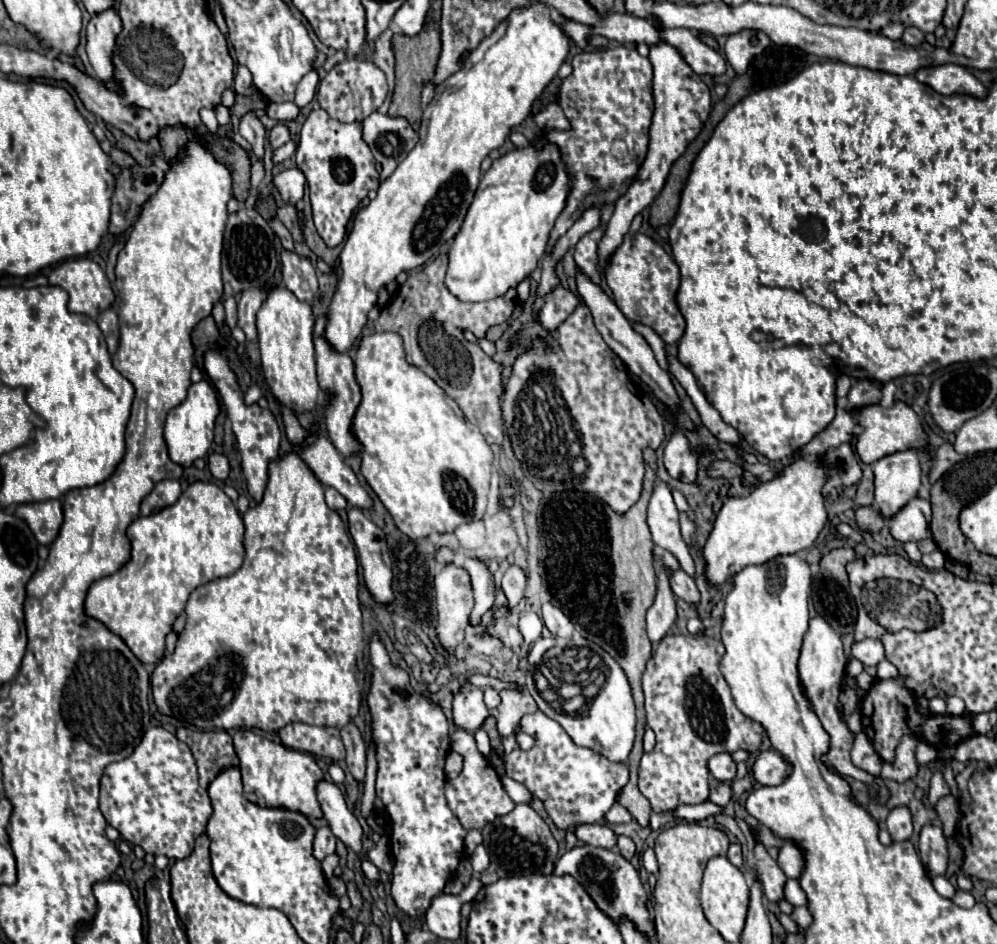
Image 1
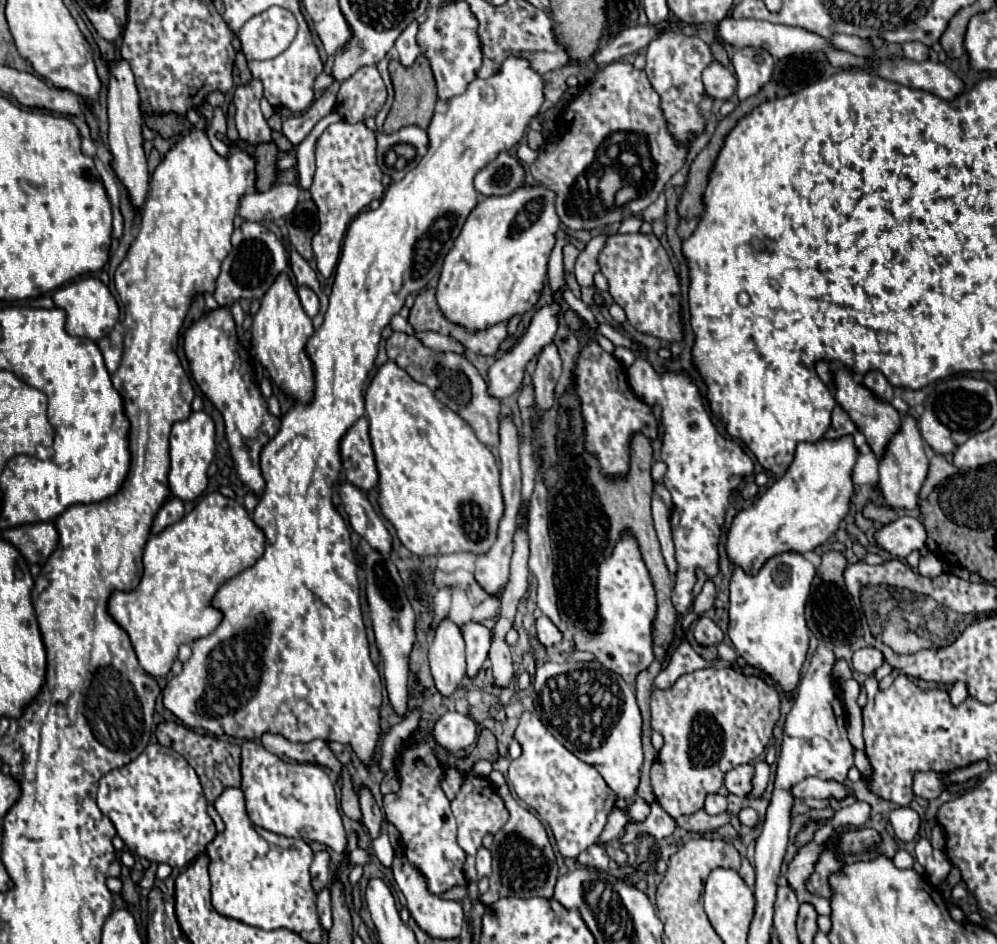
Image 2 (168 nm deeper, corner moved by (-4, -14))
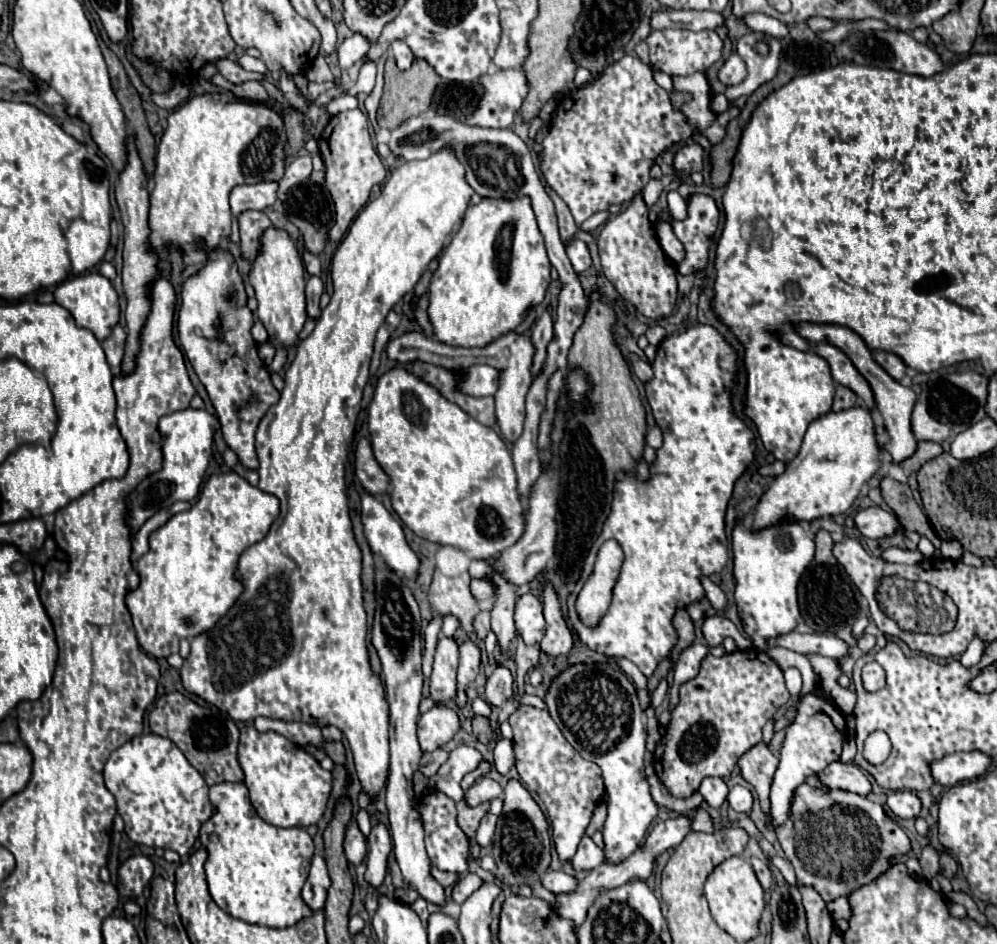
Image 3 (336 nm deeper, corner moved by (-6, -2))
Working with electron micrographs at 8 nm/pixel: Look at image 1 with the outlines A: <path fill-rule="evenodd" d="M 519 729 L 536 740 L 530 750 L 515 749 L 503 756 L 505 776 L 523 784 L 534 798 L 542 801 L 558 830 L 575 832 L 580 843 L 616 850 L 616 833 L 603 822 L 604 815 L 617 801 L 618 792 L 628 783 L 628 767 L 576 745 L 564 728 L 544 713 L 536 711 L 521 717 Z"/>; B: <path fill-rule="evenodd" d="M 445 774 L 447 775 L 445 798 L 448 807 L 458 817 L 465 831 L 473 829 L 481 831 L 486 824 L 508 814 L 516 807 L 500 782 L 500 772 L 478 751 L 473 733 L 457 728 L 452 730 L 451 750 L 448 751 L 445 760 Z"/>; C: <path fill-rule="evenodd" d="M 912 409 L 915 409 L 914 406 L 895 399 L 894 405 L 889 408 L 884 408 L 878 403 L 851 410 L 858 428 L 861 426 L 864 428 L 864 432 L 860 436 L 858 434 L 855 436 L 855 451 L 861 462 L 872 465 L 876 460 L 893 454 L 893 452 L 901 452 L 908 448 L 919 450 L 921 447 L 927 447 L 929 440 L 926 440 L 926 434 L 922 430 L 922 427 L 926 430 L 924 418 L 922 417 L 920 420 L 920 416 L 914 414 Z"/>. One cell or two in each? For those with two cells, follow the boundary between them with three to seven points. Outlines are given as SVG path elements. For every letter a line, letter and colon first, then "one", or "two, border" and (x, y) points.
A: two, border (602, 822), (582, 823), (575, 831)
B: two, border (451, 749), (461, 757), (462, 762), (459, 772), (452, 779), (447, 779)
C: one

